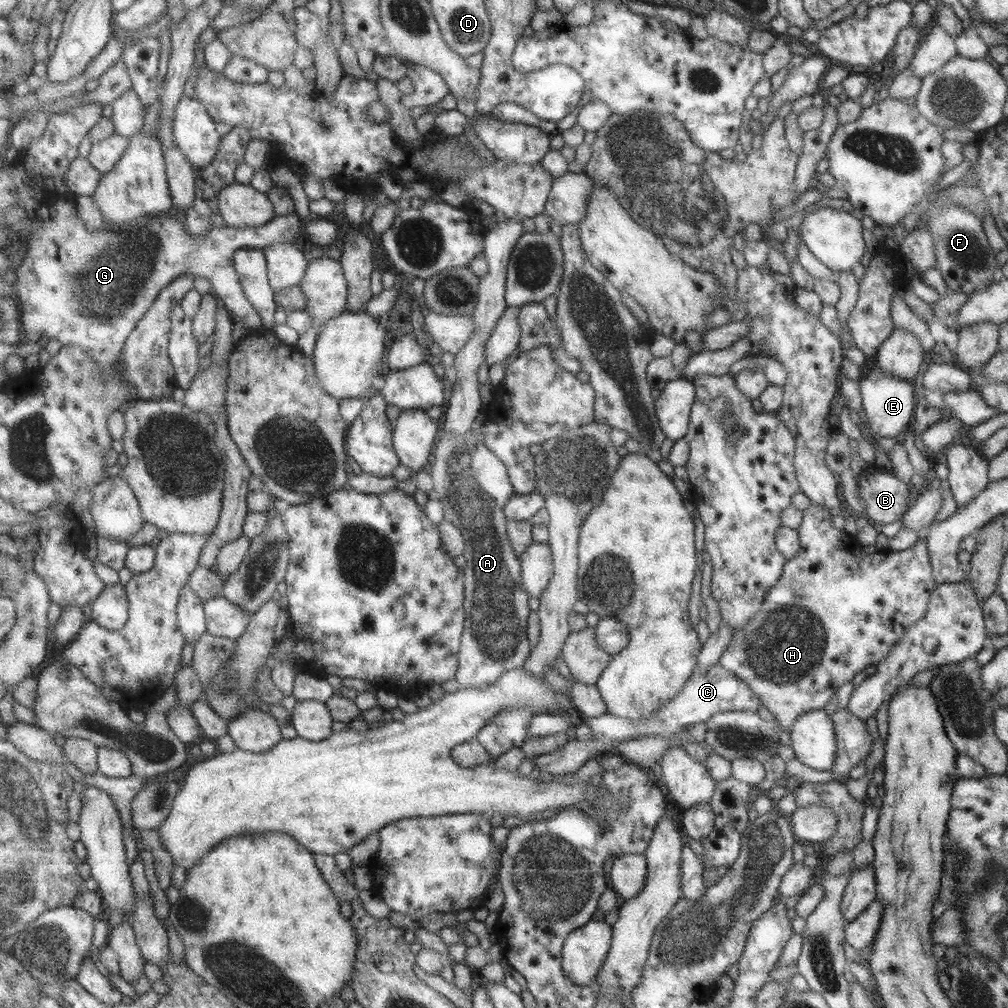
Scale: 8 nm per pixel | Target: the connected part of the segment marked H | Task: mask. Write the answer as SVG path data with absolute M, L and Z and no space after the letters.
M813 504L810 508L803 511L802 525L800 525L797 531L801 546L798 554L786 561L778 582L766 593L762 610L759 610L759 613L748 624L741 626L734 632L728 648L725 649L719 660L719 664L726 671L744 681L751 688L751 691L757 694L764 708L768 708L774 714L774 718L777 720L776 724L782 726L782 730L787 730L789 733L799 716L802 716L802 714L809 710L823 709L828 705L829 700L834 699L837 688L839 689L846 682L852 681L856 674L865 671L868 666L880 664L881 660L884 660L891 653L892 647L899 638L904 636L911 626L914 626L919 620L924 618L927 606L929 605L930 595L937 587L934 580L930 553L924 539L919 539L906 550L891 551L886 549L879 550L874 554L866 554L863 551L864 547L858 542L857 538L847 534L845 530L835 528L832 520L833 515L826 507L819 507Z

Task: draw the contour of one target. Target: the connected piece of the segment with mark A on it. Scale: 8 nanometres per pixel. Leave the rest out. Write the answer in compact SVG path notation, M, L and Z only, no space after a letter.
M476 425L468 435L457 436L457 439L454 433L445 434L436 447L436 464L431 472L435 478L435 490L430 493L430 498L441 500L446 509L446 520L450 520L462 530L468 546L464 555L467 559L465 607L469 620L463 637L461 669L457 679L461 688L484 688L496 684L508 671L525 667L533 652L529 633L533 613L530 608L532 595L523 591L525 586L523 560L514 548L513 539L509 536L510 520L505 511L517 490L512 482L510 467L498 457L496 452L484 444L480 429L481 426Z

